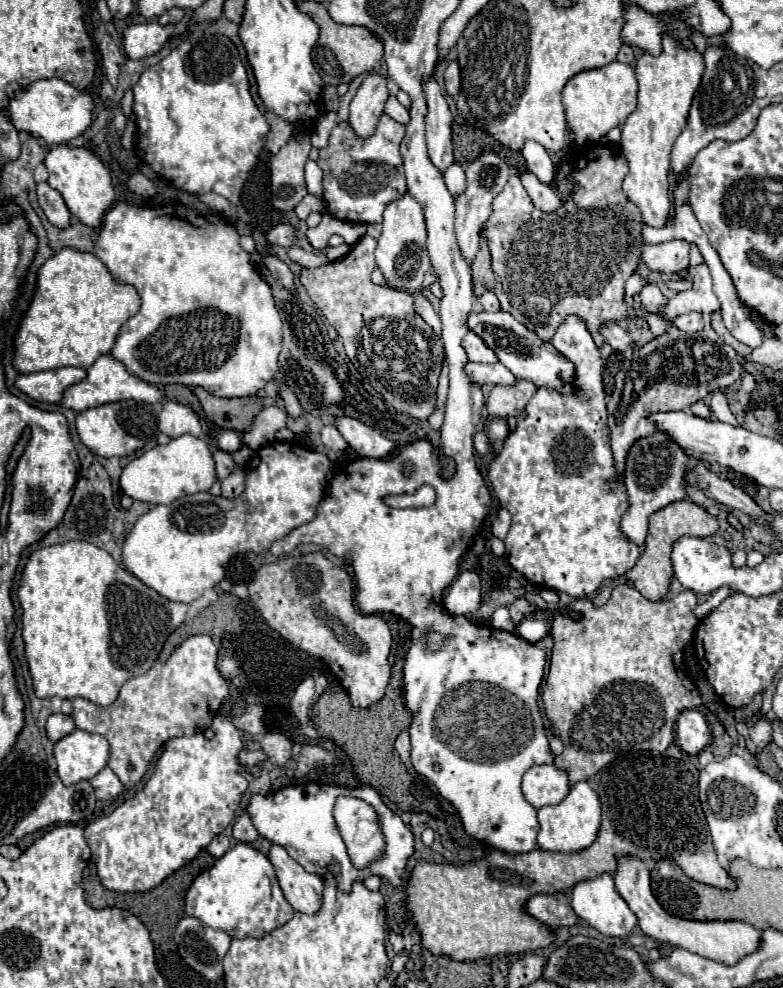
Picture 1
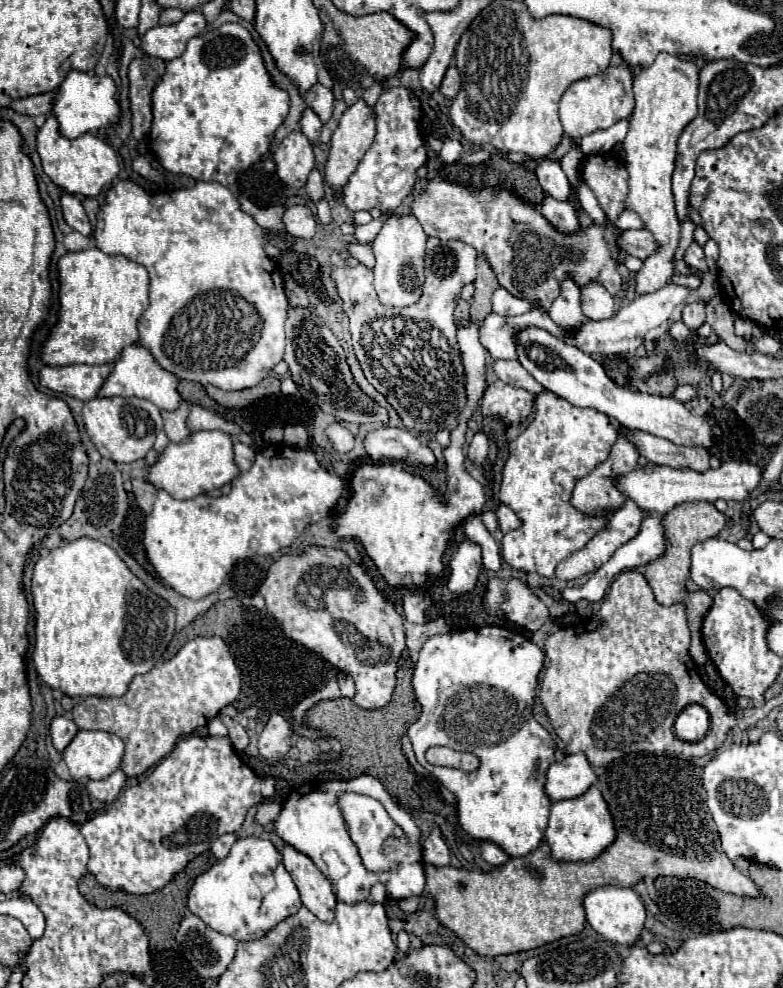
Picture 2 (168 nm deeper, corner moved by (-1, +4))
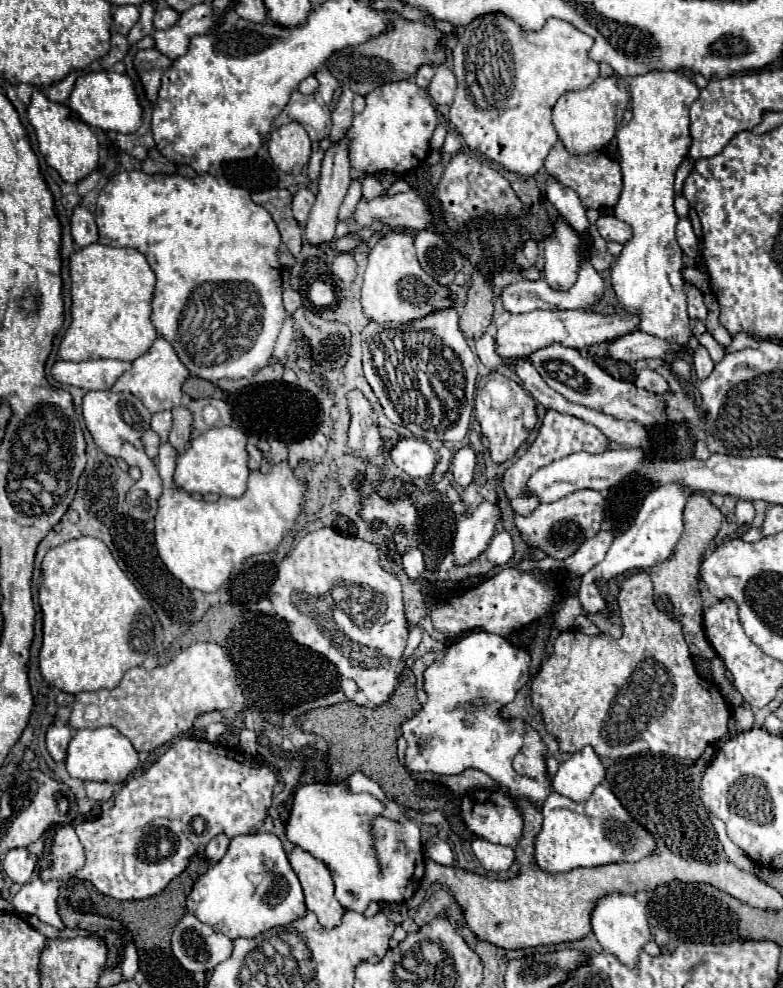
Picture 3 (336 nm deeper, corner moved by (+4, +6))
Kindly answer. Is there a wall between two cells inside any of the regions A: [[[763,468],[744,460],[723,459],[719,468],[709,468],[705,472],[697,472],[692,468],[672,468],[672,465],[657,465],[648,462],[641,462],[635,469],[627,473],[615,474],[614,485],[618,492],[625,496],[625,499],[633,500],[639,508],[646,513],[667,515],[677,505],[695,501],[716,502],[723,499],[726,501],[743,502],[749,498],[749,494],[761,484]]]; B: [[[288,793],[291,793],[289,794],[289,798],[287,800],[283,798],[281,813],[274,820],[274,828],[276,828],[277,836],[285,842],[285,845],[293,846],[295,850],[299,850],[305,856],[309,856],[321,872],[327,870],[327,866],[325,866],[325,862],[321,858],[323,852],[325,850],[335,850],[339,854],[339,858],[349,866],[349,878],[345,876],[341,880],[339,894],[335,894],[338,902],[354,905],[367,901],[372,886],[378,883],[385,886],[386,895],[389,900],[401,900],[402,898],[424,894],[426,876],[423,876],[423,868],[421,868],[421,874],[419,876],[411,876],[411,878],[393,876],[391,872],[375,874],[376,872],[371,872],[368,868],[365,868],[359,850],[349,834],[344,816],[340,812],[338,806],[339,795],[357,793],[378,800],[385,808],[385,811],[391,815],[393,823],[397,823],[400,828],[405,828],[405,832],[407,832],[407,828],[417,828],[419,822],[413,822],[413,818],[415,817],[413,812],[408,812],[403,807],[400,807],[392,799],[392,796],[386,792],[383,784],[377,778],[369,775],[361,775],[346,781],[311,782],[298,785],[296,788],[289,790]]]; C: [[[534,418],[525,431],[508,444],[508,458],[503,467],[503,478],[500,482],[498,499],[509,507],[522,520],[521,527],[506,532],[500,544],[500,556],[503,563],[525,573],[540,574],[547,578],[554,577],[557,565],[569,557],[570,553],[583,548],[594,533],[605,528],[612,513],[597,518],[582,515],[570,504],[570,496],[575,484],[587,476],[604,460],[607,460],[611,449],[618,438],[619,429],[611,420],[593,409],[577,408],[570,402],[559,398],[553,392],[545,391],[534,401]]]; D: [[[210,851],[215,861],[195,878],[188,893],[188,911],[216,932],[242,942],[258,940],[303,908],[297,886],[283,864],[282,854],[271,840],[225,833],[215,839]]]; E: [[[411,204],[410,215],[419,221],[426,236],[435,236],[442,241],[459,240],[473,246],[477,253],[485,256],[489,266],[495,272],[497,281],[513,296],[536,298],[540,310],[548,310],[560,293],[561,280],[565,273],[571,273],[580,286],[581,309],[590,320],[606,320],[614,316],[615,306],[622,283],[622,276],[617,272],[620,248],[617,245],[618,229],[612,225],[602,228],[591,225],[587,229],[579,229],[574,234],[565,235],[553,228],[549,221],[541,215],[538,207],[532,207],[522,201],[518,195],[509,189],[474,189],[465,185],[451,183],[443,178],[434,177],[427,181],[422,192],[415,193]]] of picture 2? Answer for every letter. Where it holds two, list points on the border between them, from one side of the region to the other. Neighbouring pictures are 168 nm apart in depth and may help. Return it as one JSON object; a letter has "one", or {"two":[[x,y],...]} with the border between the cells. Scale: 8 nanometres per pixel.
{"A":"one","B":"one","C":"one","D":{"two":[[239,836],[230,847],[228,853],[222,859],[215,860]]},"E":{"two":[[580,287],[587,280],[594,277],[615,297]]}}

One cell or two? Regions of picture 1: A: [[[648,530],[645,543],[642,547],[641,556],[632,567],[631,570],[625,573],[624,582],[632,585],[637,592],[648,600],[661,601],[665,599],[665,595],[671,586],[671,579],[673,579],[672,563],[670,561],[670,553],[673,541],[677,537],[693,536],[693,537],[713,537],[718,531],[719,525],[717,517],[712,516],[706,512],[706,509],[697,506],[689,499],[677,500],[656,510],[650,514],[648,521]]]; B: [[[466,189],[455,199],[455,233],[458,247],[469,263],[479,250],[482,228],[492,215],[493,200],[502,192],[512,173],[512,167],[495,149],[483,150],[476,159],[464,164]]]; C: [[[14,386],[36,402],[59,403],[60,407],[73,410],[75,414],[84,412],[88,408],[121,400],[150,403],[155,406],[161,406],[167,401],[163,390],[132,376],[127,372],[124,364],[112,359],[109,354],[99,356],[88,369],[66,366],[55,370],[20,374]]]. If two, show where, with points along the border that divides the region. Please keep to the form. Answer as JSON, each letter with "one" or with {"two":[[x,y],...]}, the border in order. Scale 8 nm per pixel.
{"A":"one","B":"one","C":{"two":[[86,369],[83,378],[72,383],[62,393],[59,402]]}}

